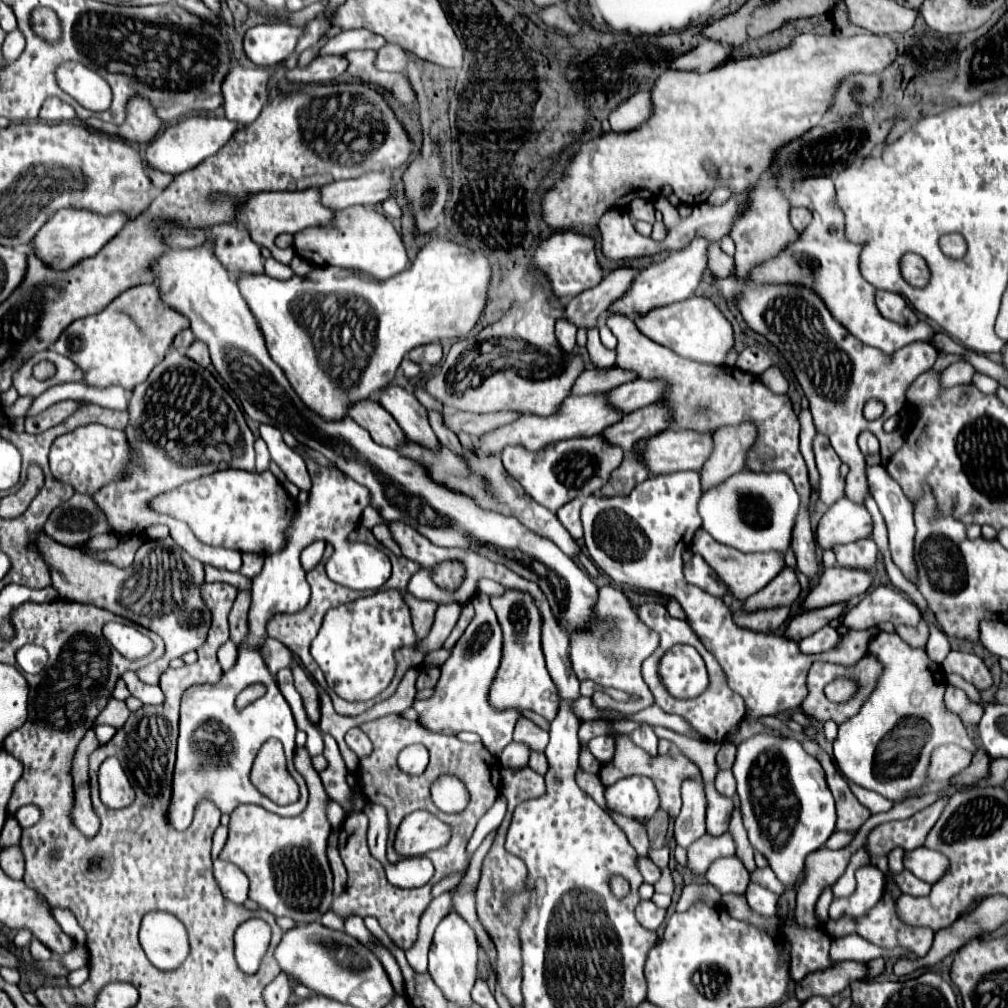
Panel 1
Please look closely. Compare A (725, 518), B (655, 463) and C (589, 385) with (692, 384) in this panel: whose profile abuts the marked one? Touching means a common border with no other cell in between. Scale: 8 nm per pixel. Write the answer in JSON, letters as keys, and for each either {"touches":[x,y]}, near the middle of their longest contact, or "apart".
{"A":{"touches":[795,488]},"B":{"touches":[693,429]},"C":{"touches":[628,369]}}

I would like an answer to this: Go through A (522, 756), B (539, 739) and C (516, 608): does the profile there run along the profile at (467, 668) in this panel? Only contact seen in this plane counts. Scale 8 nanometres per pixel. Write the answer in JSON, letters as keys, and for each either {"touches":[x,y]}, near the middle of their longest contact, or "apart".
{"A":{"touches":[505,747]},"B":{"touches":[513,727]},"C":{"touches":[496,676]}}

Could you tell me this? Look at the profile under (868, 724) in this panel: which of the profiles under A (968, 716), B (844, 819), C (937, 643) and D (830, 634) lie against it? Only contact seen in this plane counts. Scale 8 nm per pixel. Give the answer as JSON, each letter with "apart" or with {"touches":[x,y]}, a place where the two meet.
{"A":{"touches":[952,713]},"B":{"touches":[840,770]},"C":{"touches":[929,657]},"D":"apart"}

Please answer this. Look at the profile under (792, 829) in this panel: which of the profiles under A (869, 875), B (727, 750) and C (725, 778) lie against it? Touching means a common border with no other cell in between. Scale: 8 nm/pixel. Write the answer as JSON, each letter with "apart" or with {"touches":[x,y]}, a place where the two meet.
{"A":"apart","B":{"touches":[734,757]},"C":{"touches":[735,779]}}

